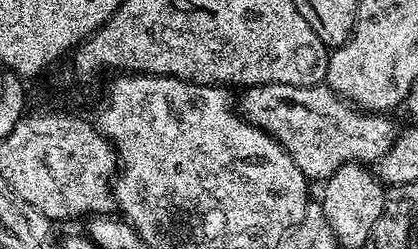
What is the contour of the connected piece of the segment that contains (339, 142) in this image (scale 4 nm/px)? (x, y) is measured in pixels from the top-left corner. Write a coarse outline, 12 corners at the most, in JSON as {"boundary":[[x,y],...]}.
{"boundary":[[324,83],[255,84],[239,111],[310,182],[376,162],[399,128]]}

